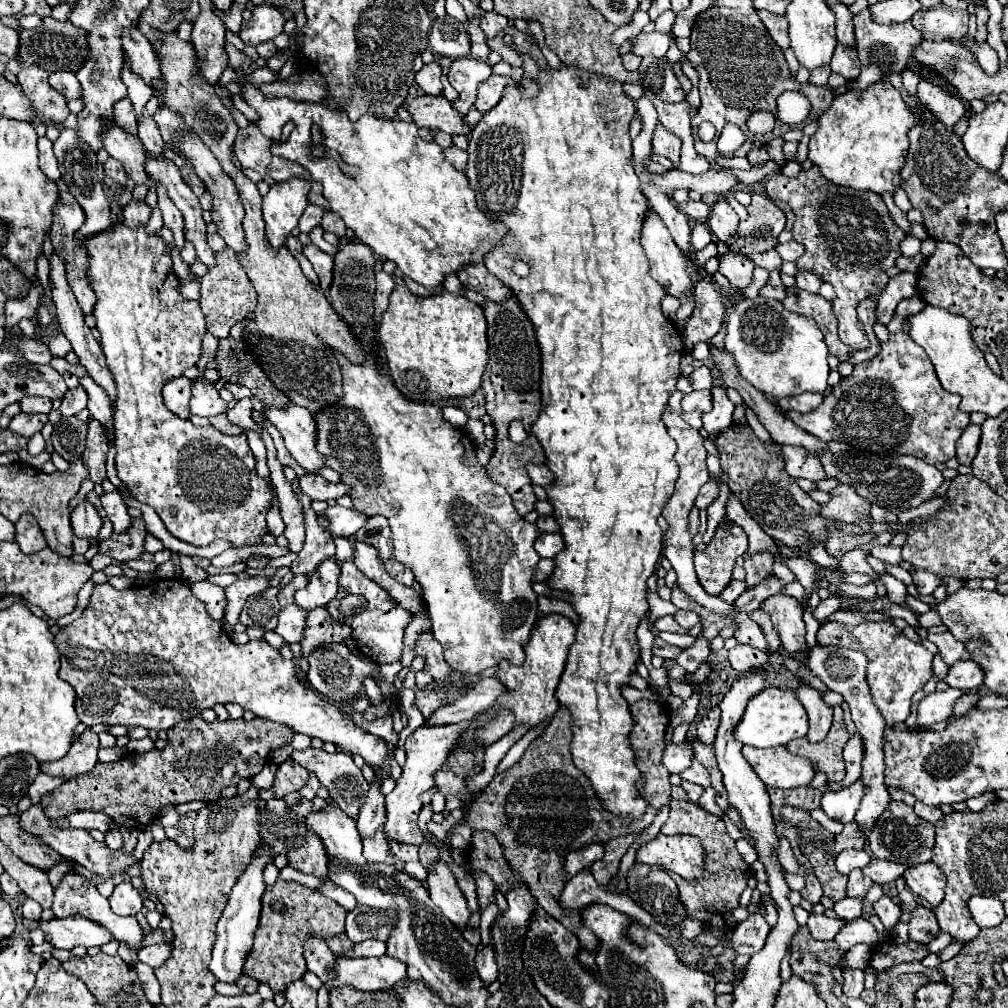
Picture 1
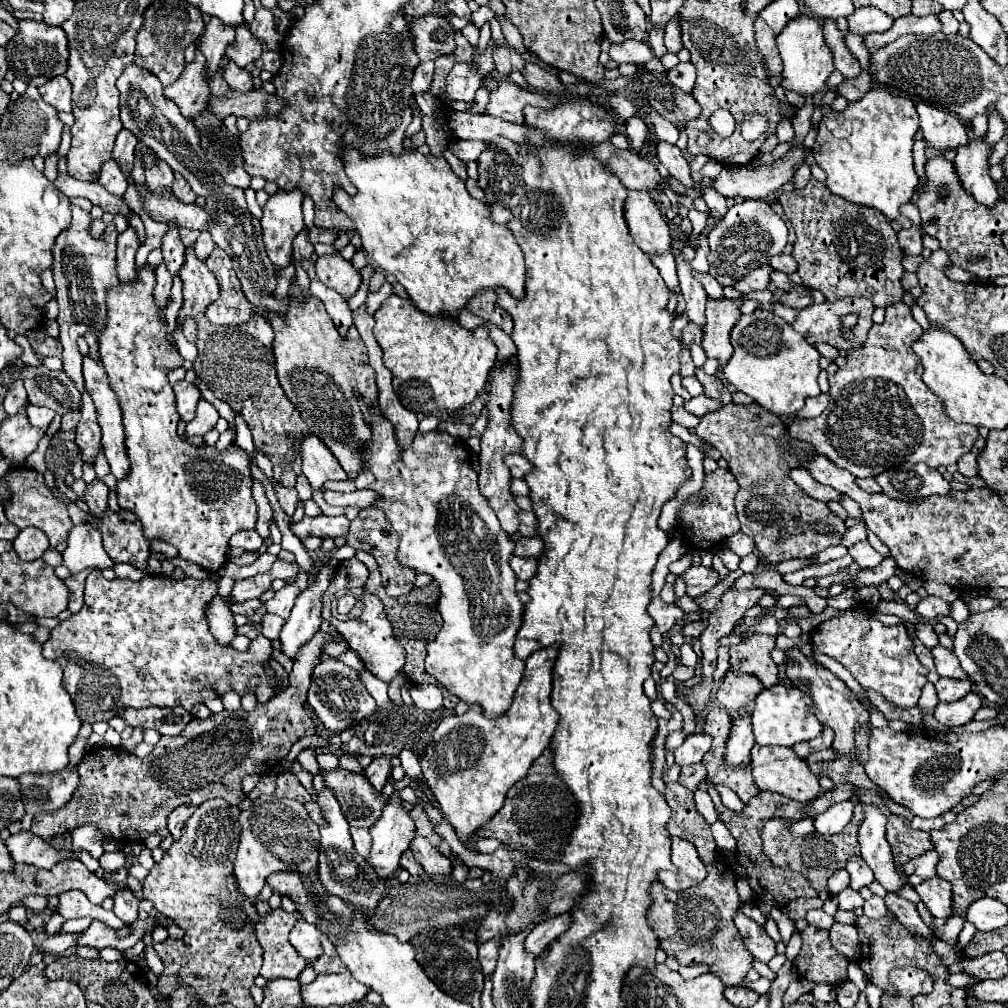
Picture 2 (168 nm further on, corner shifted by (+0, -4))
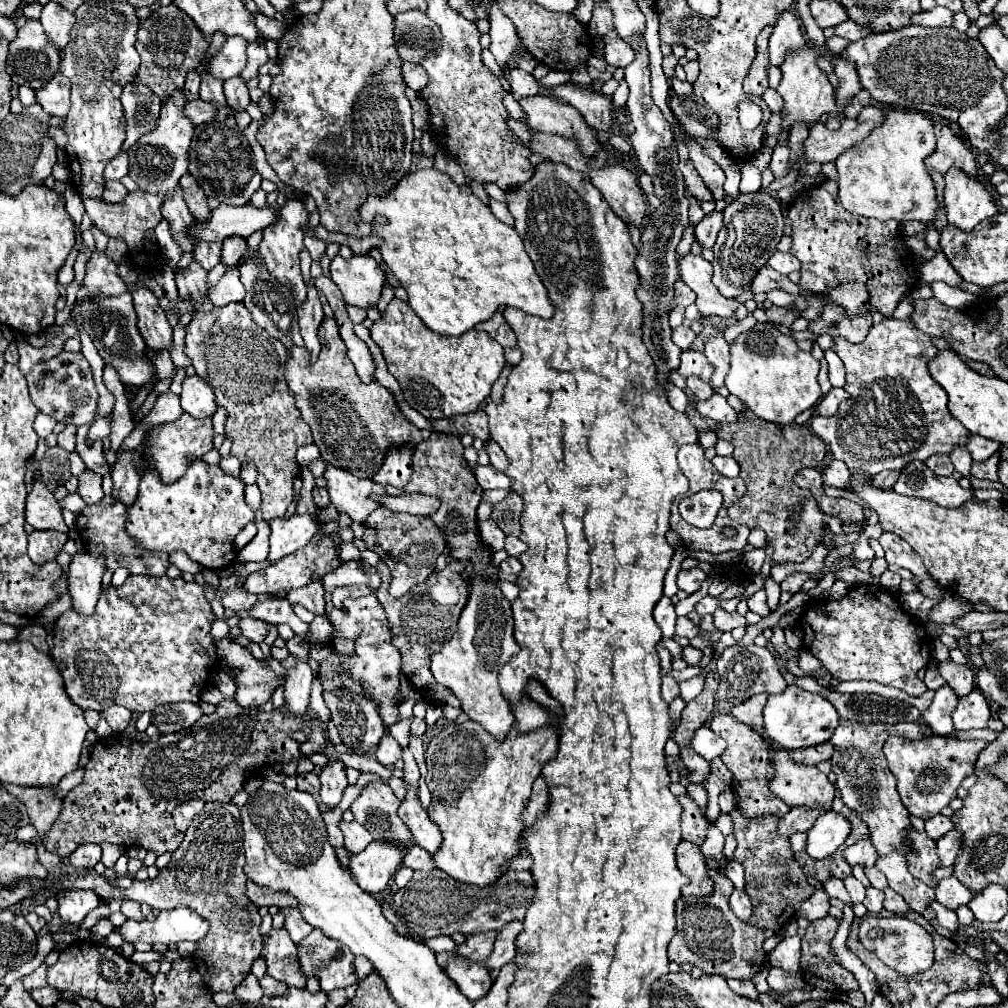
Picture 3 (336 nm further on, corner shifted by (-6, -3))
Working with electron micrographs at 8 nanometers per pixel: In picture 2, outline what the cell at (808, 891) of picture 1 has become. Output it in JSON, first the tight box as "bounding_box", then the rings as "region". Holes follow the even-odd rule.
{"bounding_box":[707,782,817,914],"region":[[[707,782],[709,786],[709,796],[719,812],[719,820],[725,822],[725,826],[731,830],[733,838],[737,840],[737,858],[739,862],[747,868],[747,880],[755,892],[755,904],[759,906],[759,910],[763,910],[763,914],[769,914],[769,910],[777,904],[777,906],[785,906],[789,900],[795,900],[799,896],[817,896],[817,892],[809,886],[809,882],[801,874],[793,872],[790,869],[782,869],[771,863],[768,857],[763,852],[763,842],[761,839],[761,828],[763,824],[767,822],[767,818],[773,818],[773,816],[781,816],[781,818],[805,818],[807,816],[807,804],[805,802],[797,802],[797,800],[789,800],[781,794],[775,794],[775,792],[765,792],[761,790],[749,804],[749,810],[741,812],[741,814],[735,814],[731,810],[727,810],[723,804],[721,804],[721,796],[719,792],[715,790],[715,784],[713,782]]]}

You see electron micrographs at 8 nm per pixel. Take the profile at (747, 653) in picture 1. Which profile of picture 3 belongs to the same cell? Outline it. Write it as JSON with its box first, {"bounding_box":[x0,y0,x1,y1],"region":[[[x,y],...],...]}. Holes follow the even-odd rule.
{"bounding_box":[731,695,769,729],"region":[[[755,695],[753,699],[749,699],[749,701],[733,707],[731,715],[735,719],[739,719],[741,723],[753,727],[753,729],[761,729],[763,727],[763,715],[761,715],[761,711],[763,711],[763,707],[767,703],[767,697],[769,695]]]}

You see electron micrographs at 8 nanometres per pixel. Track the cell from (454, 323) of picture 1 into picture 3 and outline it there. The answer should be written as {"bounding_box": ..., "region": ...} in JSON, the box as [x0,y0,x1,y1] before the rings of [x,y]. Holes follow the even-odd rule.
{"bounding_box":[371,297,505,419],"region":[[[393,297],[385,317],[373,323],[371,339],[381,347],[387,371],[399,381],[405,401],[427,419],[473,413],[491,393],[505,357],[503,347],[493,343],[485,331],[469,331],[459,337],[443,337],[427,329],[413,309]]]}

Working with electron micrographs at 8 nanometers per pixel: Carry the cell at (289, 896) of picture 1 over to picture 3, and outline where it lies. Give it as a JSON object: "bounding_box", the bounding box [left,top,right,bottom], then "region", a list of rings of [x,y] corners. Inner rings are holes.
{"bounding_box":[265,927,305,987],"region":[[[285,927],[269,933],[269,941],[265,945],[265,961],[267,973],[273,979],[285,983],[287,987],[305,987],[305,975],[301,975],[297,967],[295,943],[291,941]]]}

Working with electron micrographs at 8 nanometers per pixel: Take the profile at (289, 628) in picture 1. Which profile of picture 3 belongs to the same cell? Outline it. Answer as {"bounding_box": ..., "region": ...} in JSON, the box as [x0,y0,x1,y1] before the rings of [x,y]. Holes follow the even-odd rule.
{"bounding_box":[239,619,267,643],"region":[[[241,619],[239,621],[239,629],[241,629],[241,635],[247,637],[249,641],[255,641],[255,643],[261,643],[267,635],[267,623],[261,623],[259,619]]]}

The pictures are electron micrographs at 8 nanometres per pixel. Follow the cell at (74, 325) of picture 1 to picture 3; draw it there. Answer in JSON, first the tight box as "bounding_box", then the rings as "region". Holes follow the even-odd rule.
{"bounding_box":[111,451,141,507],"region":[[[125,451],[123,455],[119,455],[111,477],[113,477],[113,491],[111,495],[121,501],[125,507],[131,507],[137,499],[137,491],[139,491],[139,481],[141,477],[137,475],[133,463],[137,463],[139,453],[137,451]]]}

